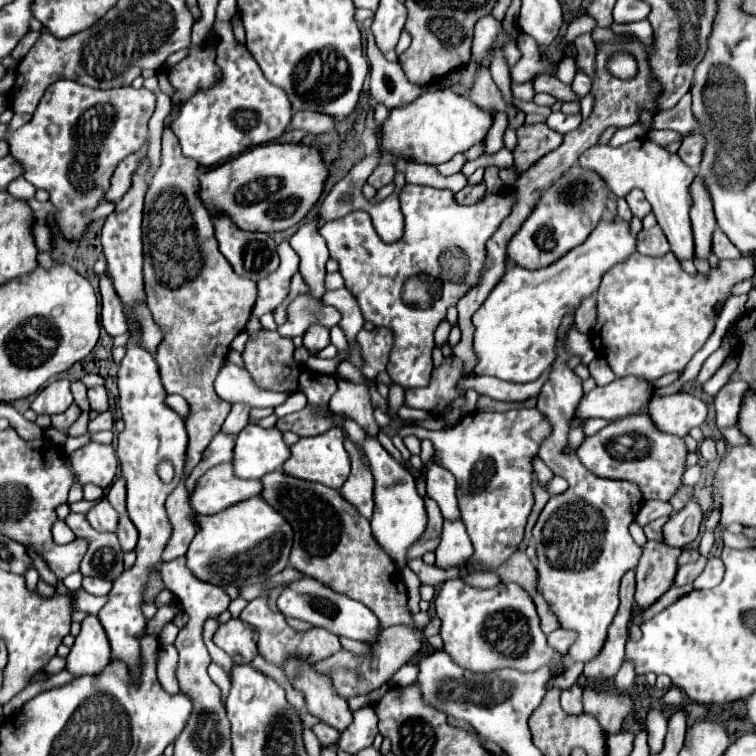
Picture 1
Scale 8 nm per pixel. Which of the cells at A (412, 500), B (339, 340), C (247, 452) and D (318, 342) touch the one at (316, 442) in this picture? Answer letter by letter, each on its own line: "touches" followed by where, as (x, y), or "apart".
A: touches (344, 433)
B: apart
C: touches (287, 458)
D: apart

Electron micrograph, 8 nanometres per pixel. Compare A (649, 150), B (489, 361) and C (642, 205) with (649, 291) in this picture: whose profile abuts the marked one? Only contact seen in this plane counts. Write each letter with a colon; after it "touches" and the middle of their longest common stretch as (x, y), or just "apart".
A: touches (675, 256)
B: touches (611, 268)
C: apart

